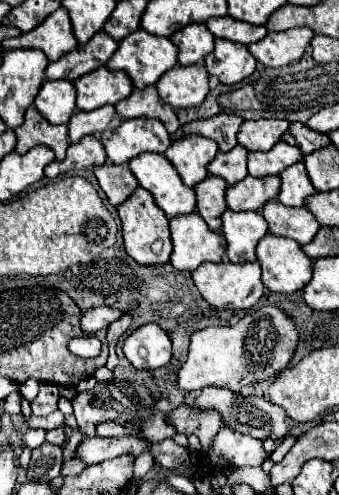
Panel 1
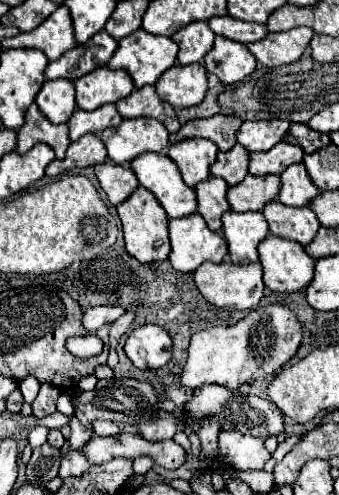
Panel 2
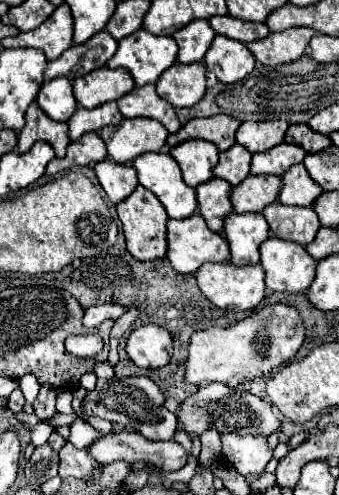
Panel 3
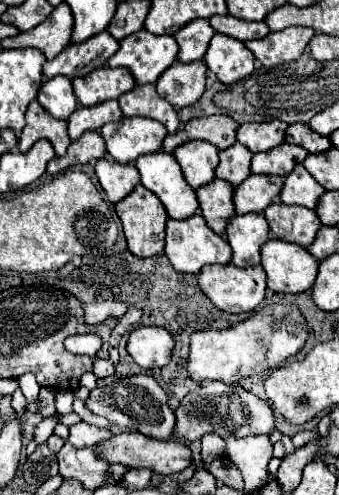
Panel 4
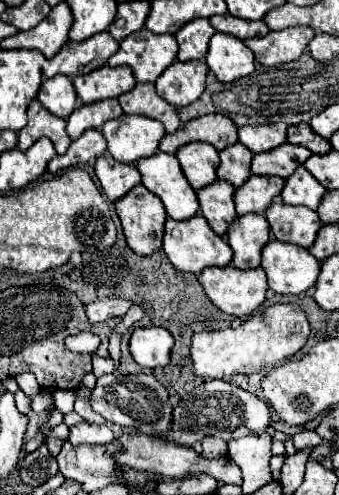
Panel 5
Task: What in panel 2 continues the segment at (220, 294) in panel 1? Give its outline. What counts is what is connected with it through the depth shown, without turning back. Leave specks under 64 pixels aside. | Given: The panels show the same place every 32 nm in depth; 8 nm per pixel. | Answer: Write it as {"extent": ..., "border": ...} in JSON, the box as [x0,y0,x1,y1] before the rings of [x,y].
{"extent":[194,262,264,310],"border":[[[204,262],[196,272],[194,280],[202,296],[214,304],[216,308],[232,308],[232,310],[252,310],[264,296],[264,282],[262,282],[262,264],[244,264],[236,266],[232,262]]]}

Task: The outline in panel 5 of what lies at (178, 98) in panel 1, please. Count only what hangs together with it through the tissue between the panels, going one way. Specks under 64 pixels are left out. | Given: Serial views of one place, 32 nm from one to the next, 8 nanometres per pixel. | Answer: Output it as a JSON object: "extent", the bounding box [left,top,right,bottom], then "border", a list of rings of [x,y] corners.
{"extent":[156,60,208,108],"border":[[[176,60],[156,80],[156,92],[176,108],[188,106],[200,98],[206,84],[206,74],[208,66],[204,60]]]}

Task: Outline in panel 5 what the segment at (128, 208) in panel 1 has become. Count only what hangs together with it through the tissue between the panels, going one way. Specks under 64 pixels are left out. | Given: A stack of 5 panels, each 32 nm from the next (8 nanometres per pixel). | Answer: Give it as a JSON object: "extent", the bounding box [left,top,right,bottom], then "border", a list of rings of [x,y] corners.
{"extent":[114,184,166,256],"border":[[[142,184],[114,202],[116,214],[122,222],[126,242],[140,256],[152,254],[162,246],[166,212],[158,196],[152,196]]]}

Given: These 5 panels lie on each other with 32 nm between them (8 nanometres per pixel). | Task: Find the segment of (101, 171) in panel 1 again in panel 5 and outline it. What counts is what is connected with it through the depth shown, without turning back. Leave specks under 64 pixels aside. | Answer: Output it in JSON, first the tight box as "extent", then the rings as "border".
{"extent":[94,154,142,202],"border":[[[110,154],[96,158],[94,170],[96,170],[100,186],[110,202],[122,198],[136,184],[140,184],[140,178],[142,178],[134,164],[122,164],[118,160],[112,160]]]}

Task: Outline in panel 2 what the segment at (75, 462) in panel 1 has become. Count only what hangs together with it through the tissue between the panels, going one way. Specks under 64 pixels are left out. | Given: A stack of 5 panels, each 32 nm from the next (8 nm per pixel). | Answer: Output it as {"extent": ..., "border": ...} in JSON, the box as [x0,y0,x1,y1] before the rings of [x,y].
{"extent":[60,442,90,478],"border":[[[68,442],[62,446],[62,462],[60,462],[60,478],[68,476],[84,476],[90,470],[90,460],[84,456],[84,452],[74,450]]]}

